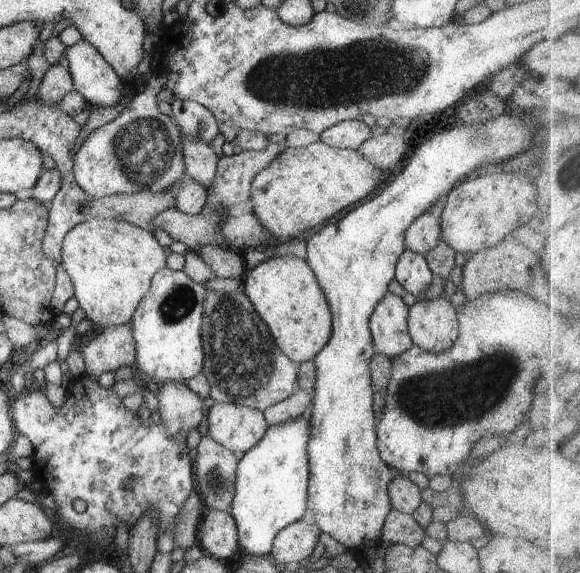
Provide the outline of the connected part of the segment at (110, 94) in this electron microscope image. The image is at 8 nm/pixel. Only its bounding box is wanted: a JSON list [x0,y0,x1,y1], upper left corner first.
[63,39,123,108]

